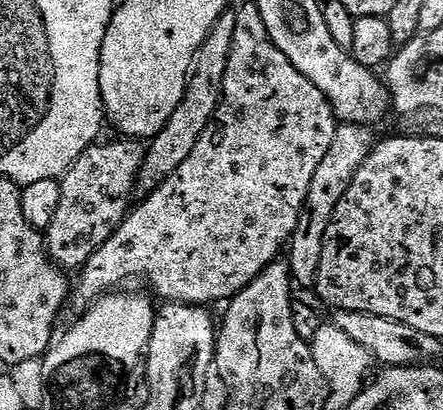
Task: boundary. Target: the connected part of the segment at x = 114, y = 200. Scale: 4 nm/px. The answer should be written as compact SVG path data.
M116 138L110 143L98 141L88 147L61 179L59 209L47 232L47 250L50 259L66 272L73 273L85 266L85 262L117 232L117 226L129 214L134 202L146 148L138 140Z

